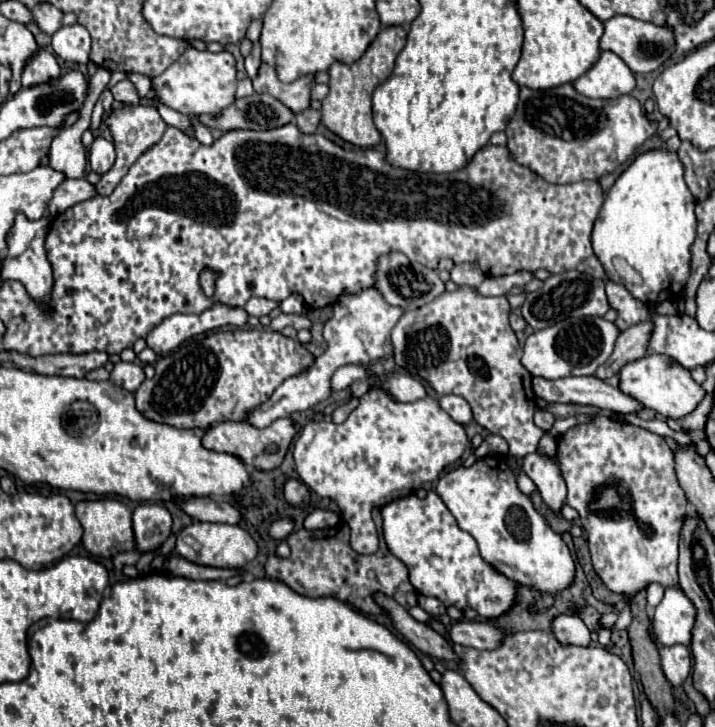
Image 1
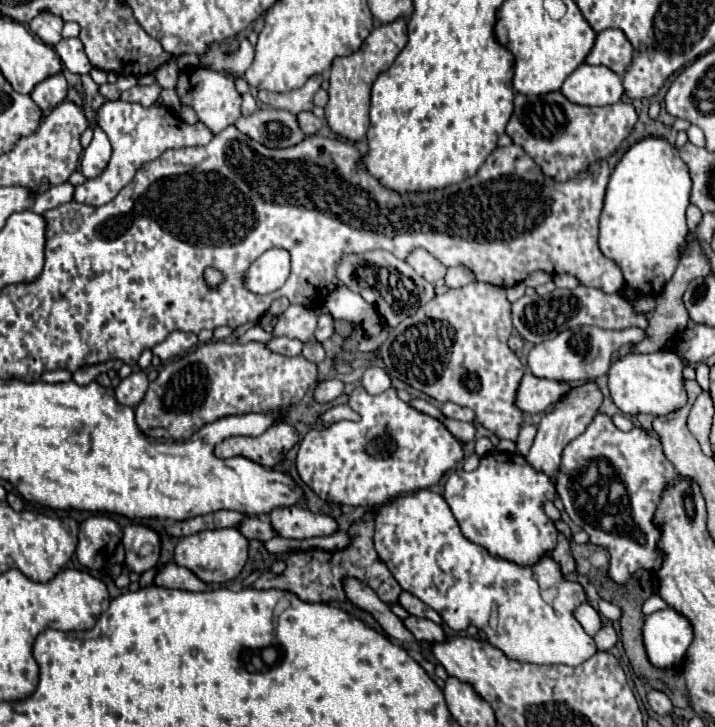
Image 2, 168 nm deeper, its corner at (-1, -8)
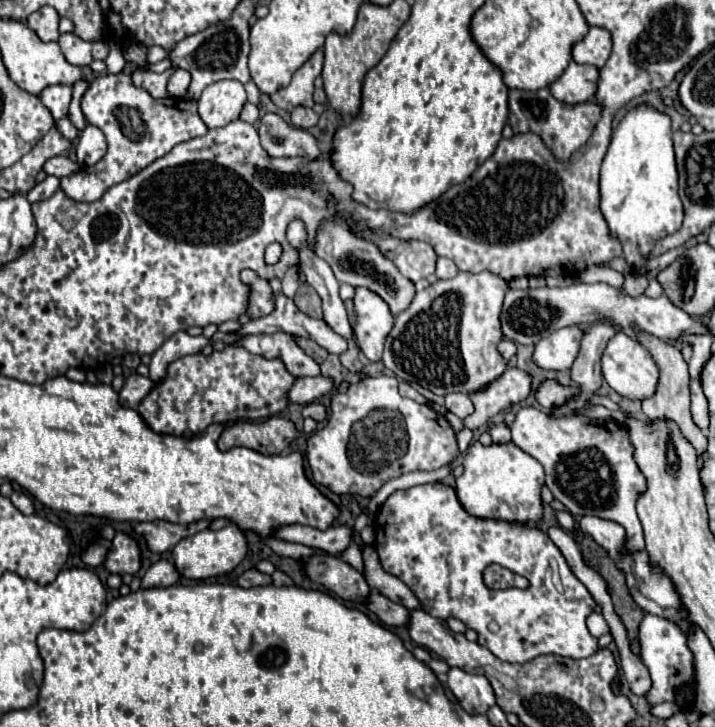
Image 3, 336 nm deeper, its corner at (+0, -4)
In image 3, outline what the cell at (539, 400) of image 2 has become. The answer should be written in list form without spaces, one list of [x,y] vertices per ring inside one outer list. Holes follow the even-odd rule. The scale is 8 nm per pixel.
[[[517,367],[507,369],[503,375],[499,375],[499,379],[495,379],[495,383],[491,383],[491,387],[483,387],[483,391],[475,391],[475,395],[471,395],[471,401],[475,405],[475,413],[465,419],[465,427],[473,429],[473,431],[483,429],[485,425],[489,425],[489,421],[495,417],[495,413],[501,413],[501,411],[509,409],[511,405],[523,401],[529,393],[531,393],[531,377]]]

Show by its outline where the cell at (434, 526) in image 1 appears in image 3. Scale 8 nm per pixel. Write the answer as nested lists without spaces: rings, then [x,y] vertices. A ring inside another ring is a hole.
[[[425,483],[415,485],[405,491],[395,491],[383,503],[375,515],[375,549],[379,553],[381,565],[387,573],[399,577],[419,599],[421,609],[437,619],[461,619],[469,629],[477,631],[477,643],[487,647],[495,657],[507,663],[527,663],[543,653],[553,653],[571,659],[583,659],[593,655],[599,645],[597,639],[589,633],[585,619],[595,609],[595,601],[587,587],[573,575],[565,559],[559,563],[559,581],[561,591],[555,587],[551,559],[555,547],[551,545],[545,531],[527,523],[507,523],[501,519],[481,519],[469,515],[457,499],[453,487],[443,483]],[[491,563],[499,563],[509,571],[515,571],[531,581],[529,589],[503,589],[493,591],[483,583],[483,569]],[[497,623],[497,631],[491,631],[489,625]]]

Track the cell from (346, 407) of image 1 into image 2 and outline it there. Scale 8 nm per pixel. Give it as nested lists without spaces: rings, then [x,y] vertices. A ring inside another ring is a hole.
[[[336,405],[332,409],[328,409],[322,419],[330,425],[330,423],[336,423],[336,421],[342,421],[342,419],[350,419],[350,421],[356,421],[358,415],[348,407],[348,405]]]

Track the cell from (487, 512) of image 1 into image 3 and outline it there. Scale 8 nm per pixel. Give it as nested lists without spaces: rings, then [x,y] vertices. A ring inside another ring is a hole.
[[[479,441],[471,443],[463,457],[463,475],[457,477],[457,497],[467,513],[475,517],[503,519],[503,521],[521,521],[537,523],[543,519],[541,505],[541,487],[545,485],[545,473],[537,459],[509,443],[491,443],[481,445]]]

